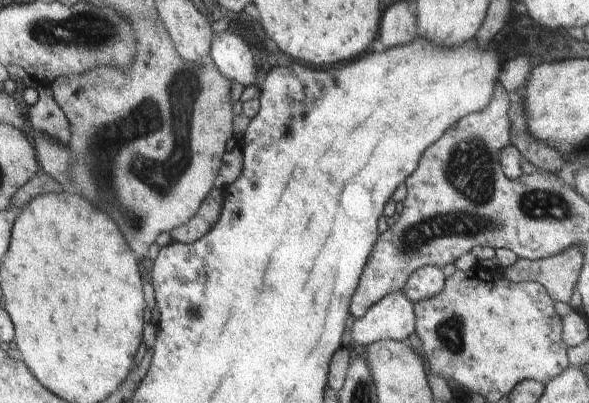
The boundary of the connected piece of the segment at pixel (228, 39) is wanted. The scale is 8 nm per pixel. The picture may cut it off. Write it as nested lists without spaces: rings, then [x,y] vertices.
[[[216,25],[211,46],[211,57],[221,73],[232,82],[242,83],[245,87],[256,84],[258,68],[254,54],[246,42],[234,32],[222,32]]]

